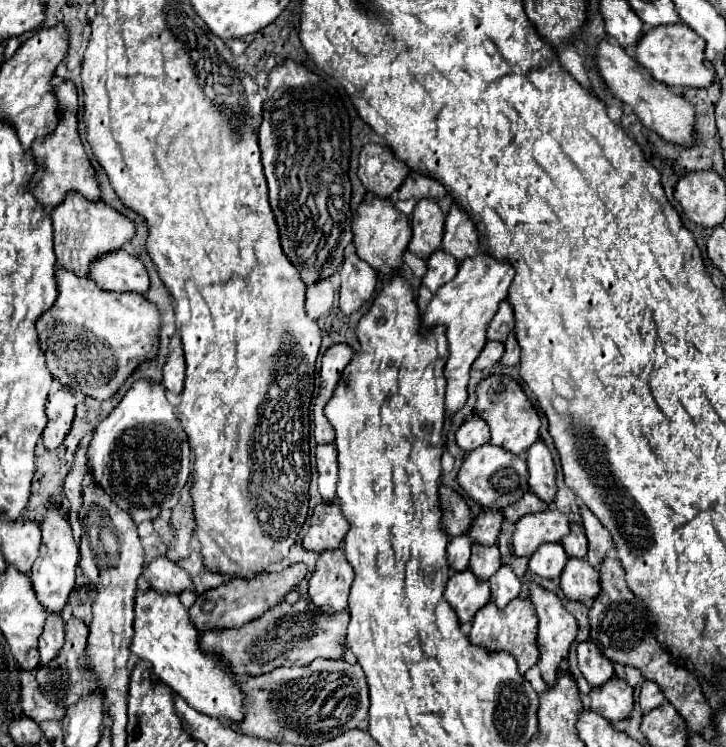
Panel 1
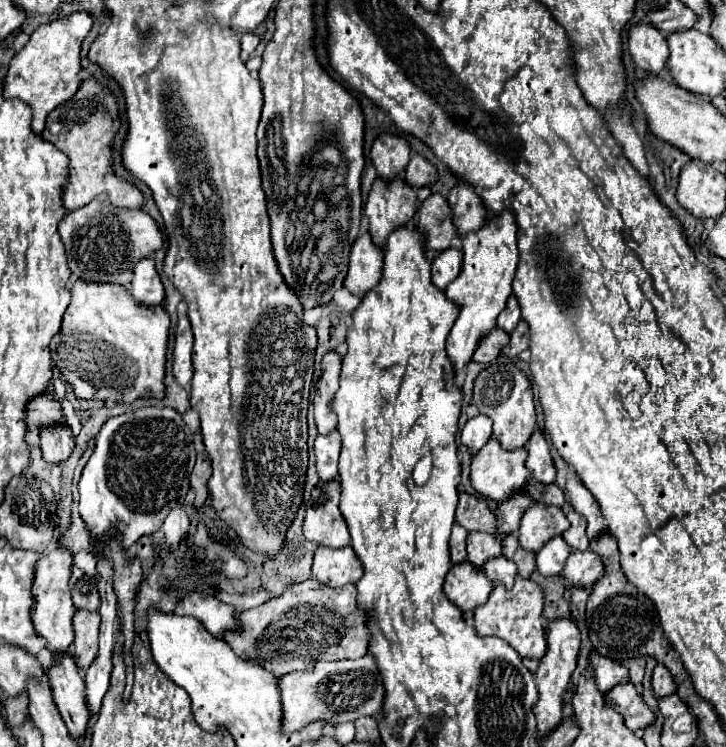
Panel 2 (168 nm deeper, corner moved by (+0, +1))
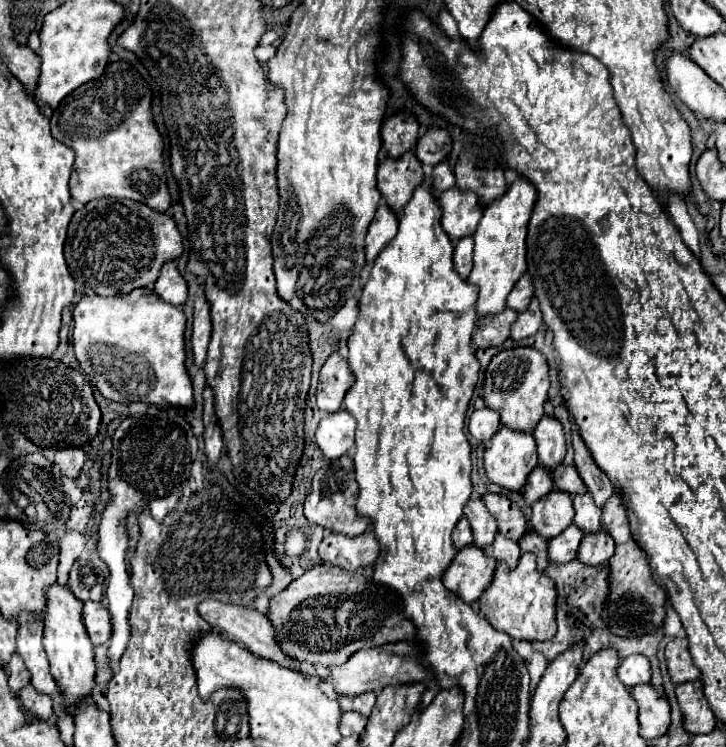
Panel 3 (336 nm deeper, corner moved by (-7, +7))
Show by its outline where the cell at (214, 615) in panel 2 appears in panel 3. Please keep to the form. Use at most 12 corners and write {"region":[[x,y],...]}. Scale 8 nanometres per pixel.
{"region":[[203,601],[197,613],[225,637],[285,667],[269,619],[249,607]]}

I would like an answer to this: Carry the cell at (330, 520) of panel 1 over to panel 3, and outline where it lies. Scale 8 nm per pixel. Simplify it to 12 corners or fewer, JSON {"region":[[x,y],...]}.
{"region":[[351,457],[315,473],[305,517],[331,533],[357,537]]}

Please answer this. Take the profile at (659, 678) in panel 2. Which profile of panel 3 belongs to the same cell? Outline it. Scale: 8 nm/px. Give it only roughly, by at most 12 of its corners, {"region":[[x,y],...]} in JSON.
{"region":[[685,639],[665,647],[669,677],[675,685],[697,681],[699,669]]}

